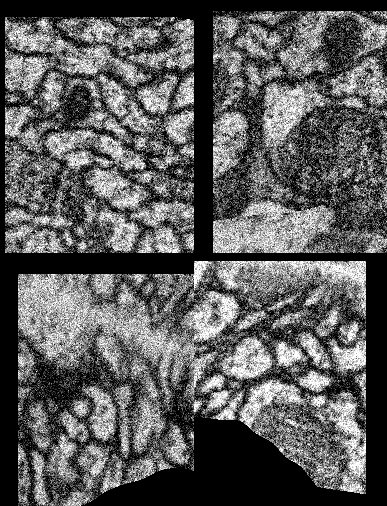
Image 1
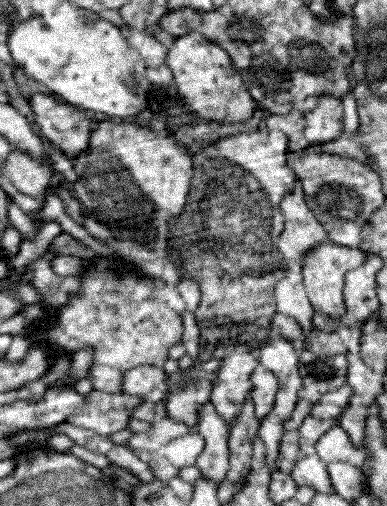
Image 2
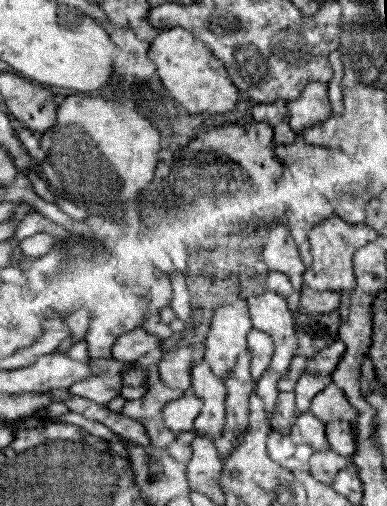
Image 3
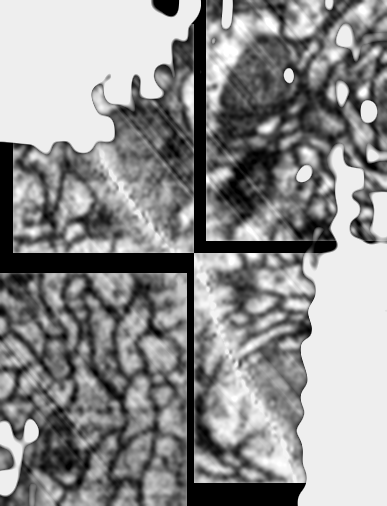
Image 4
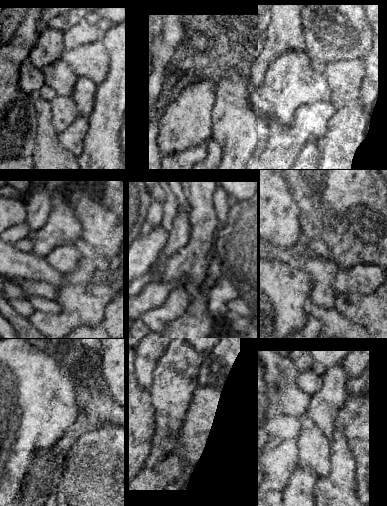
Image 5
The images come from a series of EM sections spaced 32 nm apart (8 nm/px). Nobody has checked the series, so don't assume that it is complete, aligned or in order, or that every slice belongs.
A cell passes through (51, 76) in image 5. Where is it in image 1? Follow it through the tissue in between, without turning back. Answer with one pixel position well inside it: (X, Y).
(177, 125)

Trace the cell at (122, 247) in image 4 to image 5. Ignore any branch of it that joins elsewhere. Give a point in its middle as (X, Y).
(186, 123)

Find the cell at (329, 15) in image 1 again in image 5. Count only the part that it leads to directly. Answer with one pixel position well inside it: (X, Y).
(335, 28)

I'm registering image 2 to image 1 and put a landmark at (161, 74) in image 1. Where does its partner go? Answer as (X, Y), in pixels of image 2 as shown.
(362, 449)

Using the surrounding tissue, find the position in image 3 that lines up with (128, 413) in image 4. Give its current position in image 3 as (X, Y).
(215, 470)

